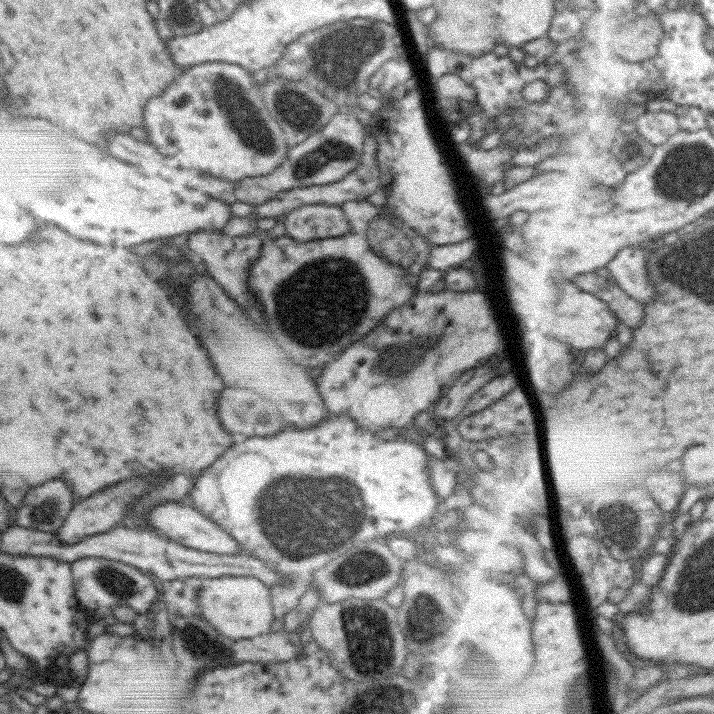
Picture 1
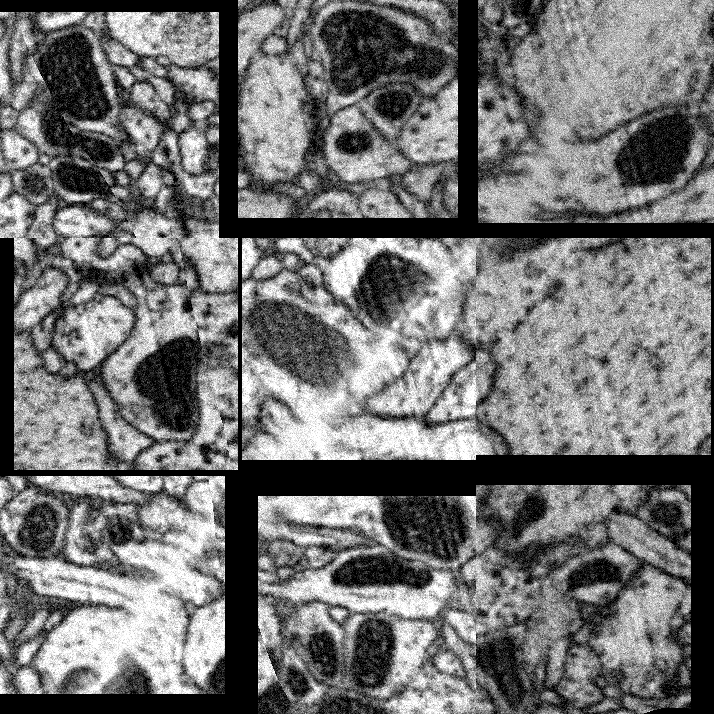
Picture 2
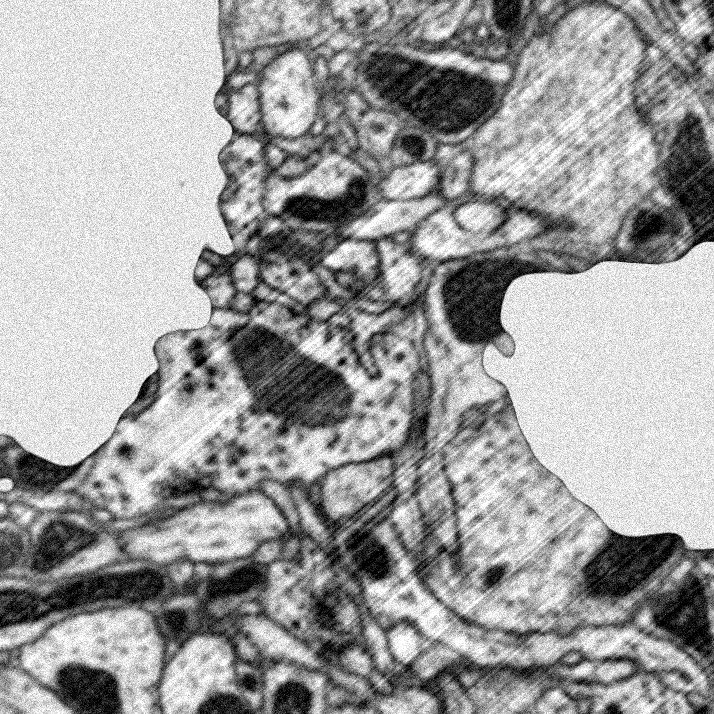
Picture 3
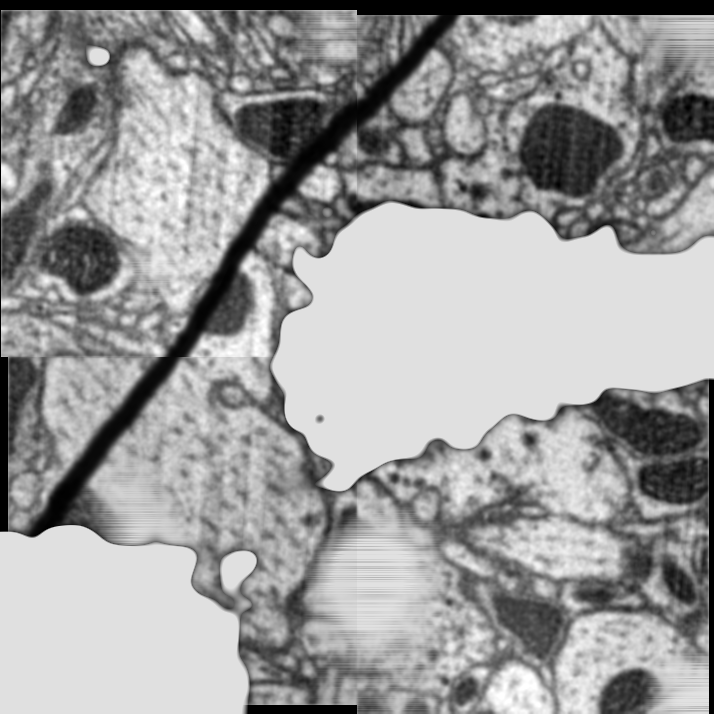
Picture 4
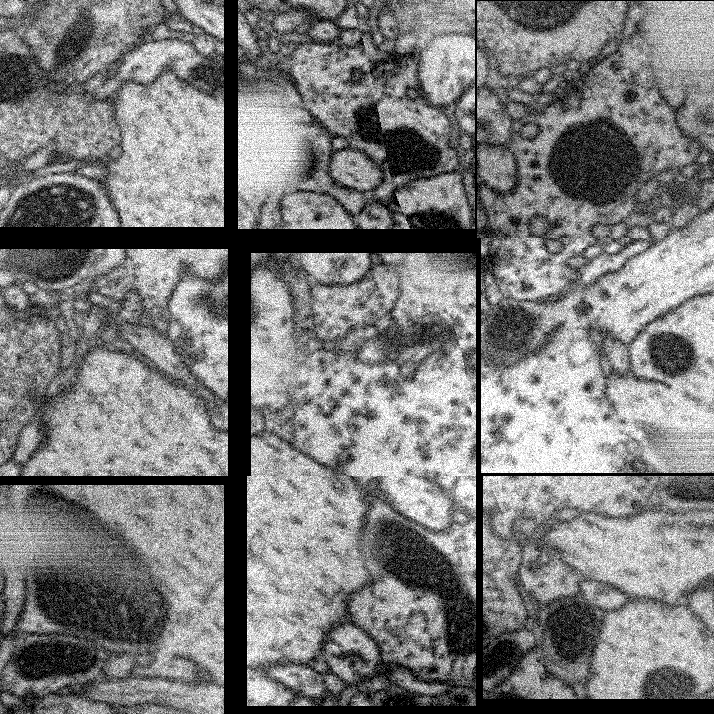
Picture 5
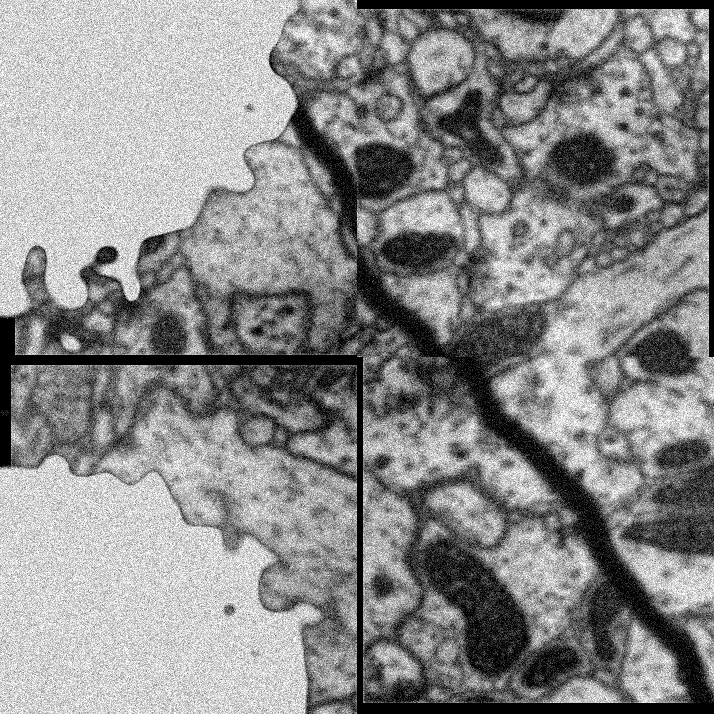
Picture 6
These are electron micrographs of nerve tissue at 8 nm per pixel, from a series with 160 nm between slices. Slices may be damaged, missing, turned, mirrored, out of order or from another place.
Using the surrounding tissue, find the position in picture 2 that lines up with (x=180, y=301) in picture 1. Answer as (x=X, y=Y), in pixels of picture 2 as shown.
(x=545, y=266)

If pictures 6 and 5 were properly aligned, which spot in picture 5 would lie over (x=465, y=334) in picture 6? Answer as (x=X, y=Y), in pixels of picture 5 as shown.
(x=503, y=321)

